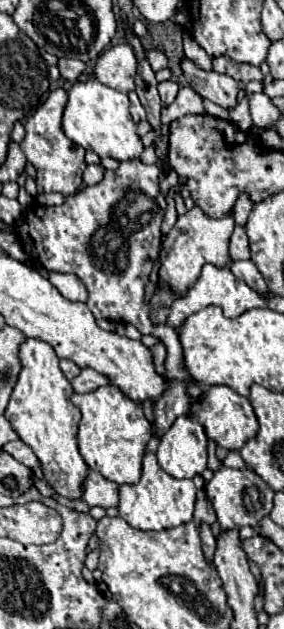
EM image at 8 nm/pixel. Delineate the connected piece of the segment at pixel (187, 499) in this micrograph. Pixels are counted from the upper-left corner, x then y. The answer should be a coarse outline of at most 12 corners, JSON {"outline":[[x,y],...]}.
{"outline":[[156,454],[118,488],[118,516],[138,530],[192,520],[196,486],[166,474]]}

